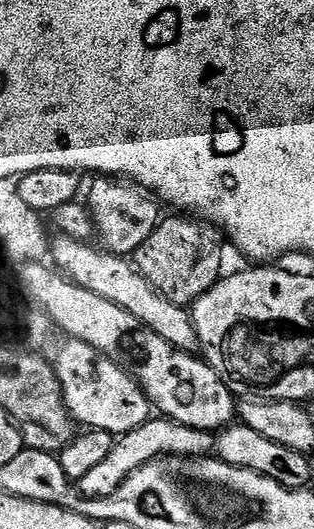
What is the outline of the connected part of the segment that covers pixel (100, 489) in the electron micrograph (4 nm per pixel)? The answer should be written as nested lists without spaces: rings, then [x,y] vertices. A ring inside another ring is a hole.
[[[150,419],[135,431],[122,433],[114,440],[113,450],[101,463],[96,464],[79,482],[82,497],[99,499],[111,495],[139,467],[157,457],[203,457],[212,454],[215,437],[208,429],[192,429],[168,419]]]

